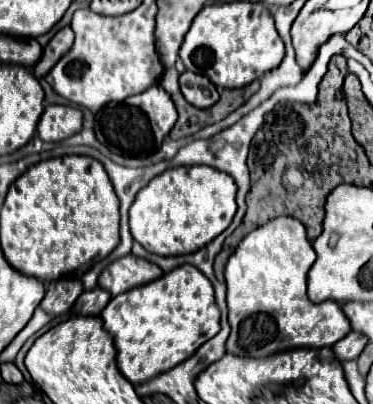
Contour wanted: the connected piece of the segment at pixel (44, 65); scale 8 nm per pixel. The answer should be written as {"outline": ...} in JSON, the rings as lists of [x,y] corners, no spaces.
{"outline":[[[70,27],[60,29],[60,31],[50,39],[50,43],[44,47],[40,61],[34,65],[34,75],[36,75],[38,79],[42,79],[42,77],[50,71],[50,67],[54,67],[54,63],[72,47],[72,43],[74,43],[74,33],[72,33],[72,29],[70,29]]]}

